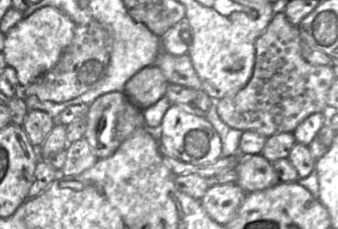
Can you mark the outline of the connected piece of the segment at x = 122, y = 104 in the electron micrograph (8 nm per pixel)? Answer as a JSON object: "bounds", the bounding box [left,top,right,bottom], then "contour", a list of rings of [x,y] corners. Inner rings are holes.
{"bounds":[84,92,145,159],"contour":[[[109,92],[97,97],[89,107],[84,138],[98,159],[114,154],[120,145],[136,130],[145,129],[143,110],[135,106],[125,92]]]}

